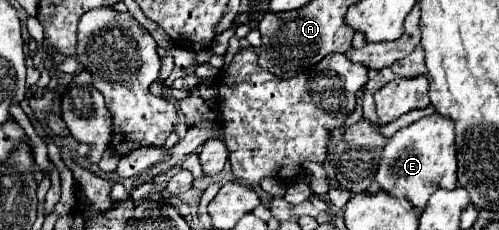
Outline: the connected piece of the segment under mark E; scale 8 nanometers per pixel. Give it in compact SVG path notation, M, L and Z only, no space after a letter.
M438 114L426 116L402 130L398 130L382 148L380 166L376 172L380 190L394 198L406 198L416 210L424 210L428 198L438 190L456 188L456 144L454 124Z

